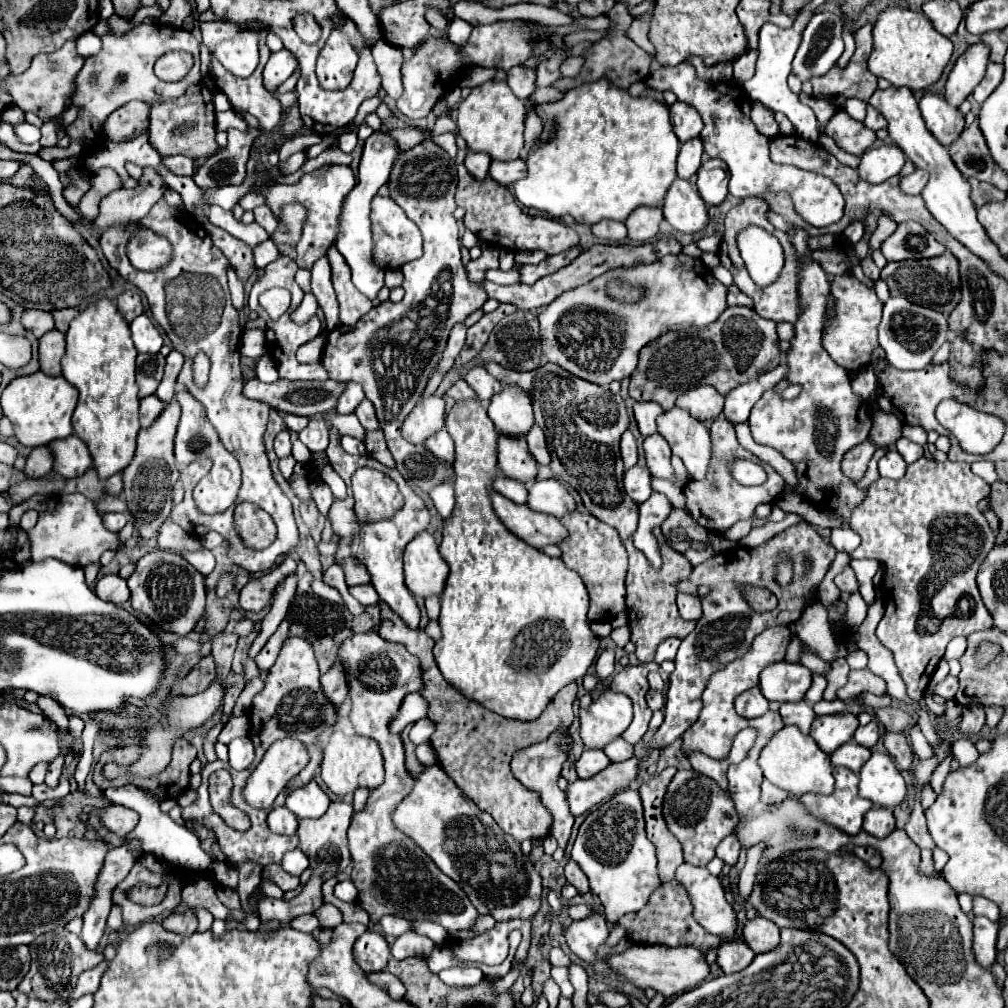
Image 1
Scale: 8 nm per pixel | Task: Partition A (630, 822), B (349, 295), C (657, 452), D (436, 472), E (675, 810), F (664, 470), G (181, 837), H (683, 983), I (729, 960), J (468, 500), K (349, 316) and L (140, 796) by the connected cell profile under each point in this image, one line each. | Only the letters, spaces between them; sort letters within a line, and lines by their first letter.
A
B K
C F
D
E
G L
H
I
J

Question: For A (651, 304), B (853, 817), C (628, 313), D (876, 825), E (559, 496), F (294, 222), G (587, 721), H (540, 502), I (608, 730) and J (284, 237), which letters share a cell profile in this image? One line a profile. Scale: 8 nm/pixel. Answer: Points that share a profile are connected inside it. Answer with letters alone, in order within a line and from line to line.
A C
B
D
E H
F J
G I

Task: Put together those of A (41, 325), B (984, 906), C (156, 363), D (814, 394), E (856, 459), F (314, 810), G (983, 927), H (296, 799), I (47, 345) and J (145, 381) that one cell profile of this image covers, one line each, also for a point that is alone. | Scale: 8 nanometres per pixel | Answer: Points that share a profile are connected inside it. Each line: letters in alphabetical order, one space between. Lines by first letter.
A
B
C J
D
E
F H
G
I

